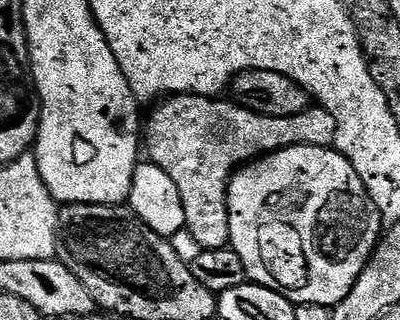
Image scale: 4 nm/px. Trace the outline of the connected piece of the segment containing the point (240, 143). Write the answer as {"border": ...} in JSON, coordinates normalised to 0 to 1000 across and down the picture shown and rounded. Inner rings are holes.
{"border":[[[430,294],[408,303],[388,328],[398,331],[378,350],[375,372],[368,381],[363,372],[360,381],[363,491],[405,525],[440,575],[460,656],[463,719],[475,728],[480,750],[490,750],[495,772],[510,781],[575,769],[565,588],[585,553],[588,531],[613,509],[723,456],[833,459],[840,425],[840,375],[830,375],[830,350],[793,325],[780,325],[760,350],[740,350],[740,363],[660,363],[650,350],[598,331],[583,313],[545,316],[555,313],[513,294]]]}

